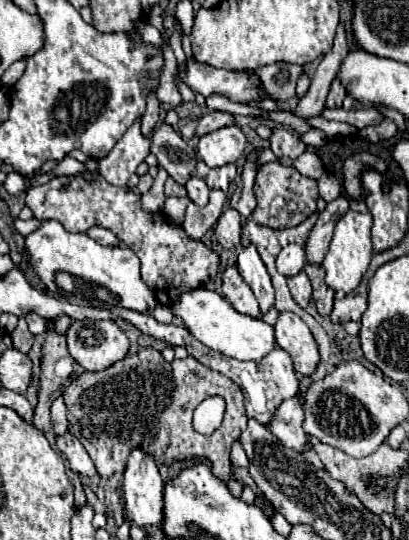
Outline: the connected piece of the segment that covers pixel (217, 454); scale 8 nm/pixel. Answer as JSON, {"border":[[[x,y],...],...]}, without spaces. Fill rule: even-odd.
{"border":[[[145,348],[135,354],[129,354],[127,360],[121,360],[119,364],[113,364],[111,368],[103,372],[83,372],[77,376],[63,392],[65,406],[67,406],[67,418],[69,418],[69,432],[79,438],[79,442],[85,446],[87,454],[91,456],[97,472],[101,478],[107,478],[115,472],[123,472],[127,456],[135,444],[139,448],[147,448],[147,452],[155,452],[155,458],[159,464],[171,464],[175,460],[185,458],[205,458],[211,462],[215,476],[223,476],[223,480],[229,480],[231,474],[231,462],[229,462],[229,450],[231,442],[237,440],[247,426],[247,414],[243,406],[243,394],[235,382],[231,382],[227,376],[203,366],[193,356],[185,360],[173,360],[167,364],[163,356],[157,350]],[[209,396],[221,396],[227,402],[227,412],[221,422],[221,426],[213,434],[201,434],[193,430],[193,410]]]}

